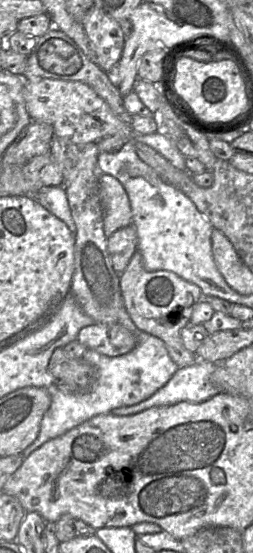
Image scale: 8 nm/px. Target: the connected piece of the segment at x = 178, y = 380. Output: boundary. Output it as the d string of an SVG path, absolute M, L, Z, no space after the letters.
M197 360L193 365L180 368L155 394L136 405L111 411L114 416L130 416L152 407L171 406L180 402L201 403L221 390L212 383L215 363Z

